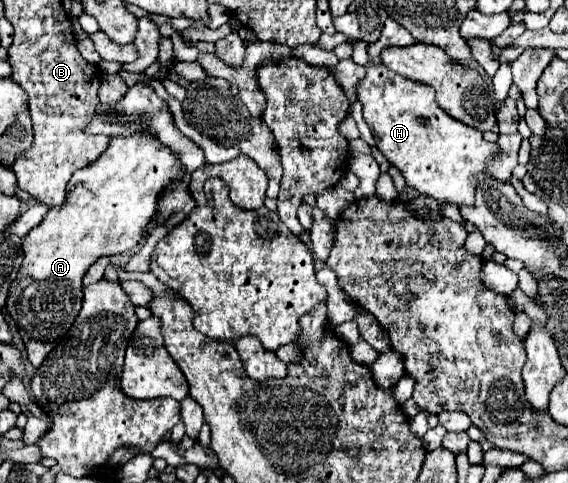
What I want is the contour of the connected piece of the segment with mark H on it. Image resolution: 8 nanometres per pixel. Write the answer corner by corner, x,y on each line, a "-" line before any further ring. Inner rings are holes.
381,62
367,66
365,76
357,82
357,98
363,104
363,118
369,124
373,136
377,138
375,146
391,162
391,166
399,168
399,172
407,180
407,186
413,186
421,194
427,194
441,202
473,204
475,176
481,172
487,174
485,162
491,160
493,152
497,150
493,142
485,142
479,130
453,120
445,110
441,110
437,106
433,88
421,82
407,80
405,76
385,68
385,64

